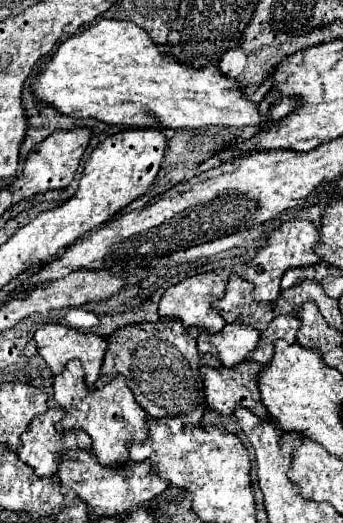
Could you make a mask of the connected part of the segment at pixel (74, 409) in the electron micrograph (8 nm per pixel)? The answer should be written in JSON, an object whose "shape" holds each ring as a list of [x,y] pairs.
{"shape":[[[71,359],[61,373],[53,375],[53,389],[55,389],[57,405],[67,411],[67,415],[55,425],[57,431],[69,431],[69,429],[87,431],[93,441],[91,449],[101,465],[109,465],[109,467],[125,465],[129,461],[127,443],[129,441],[143,443],[147,439],[147,413],[135,401],[125,379],[113,379],[103,389],[87,387],[81,361]]]}

